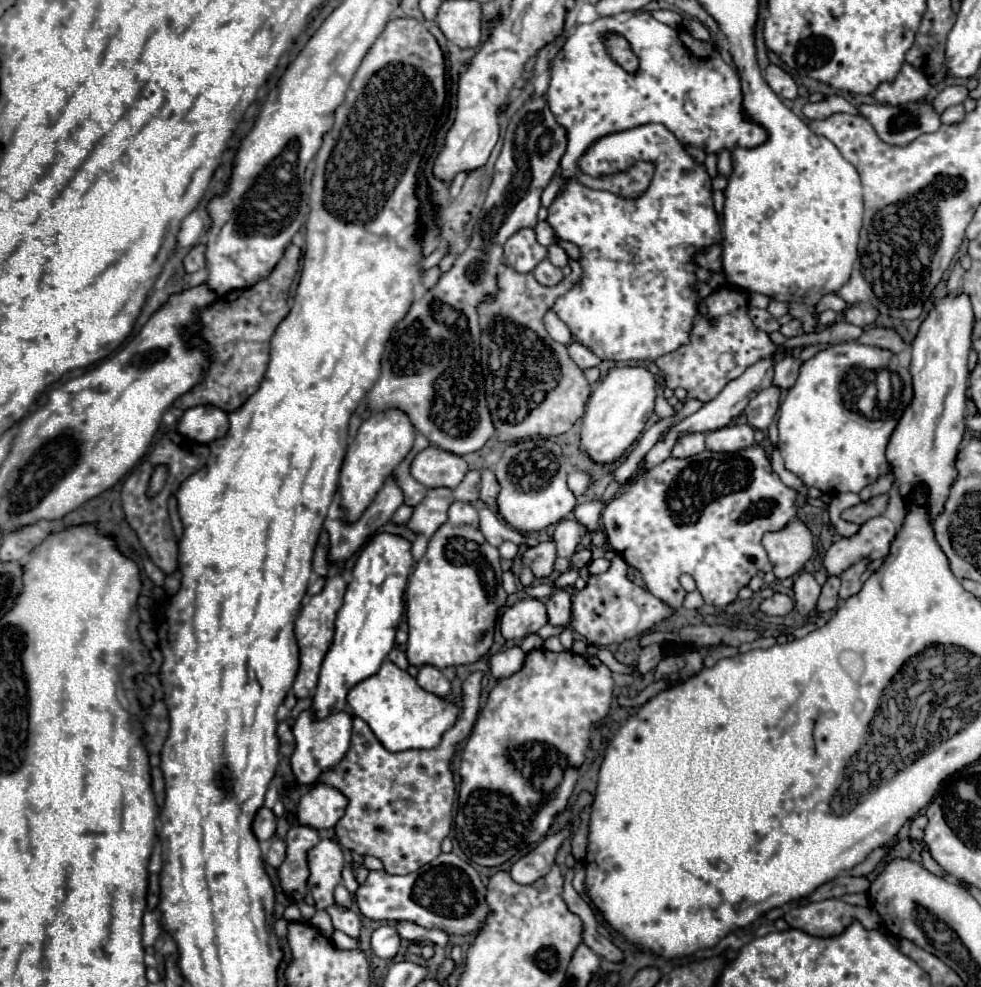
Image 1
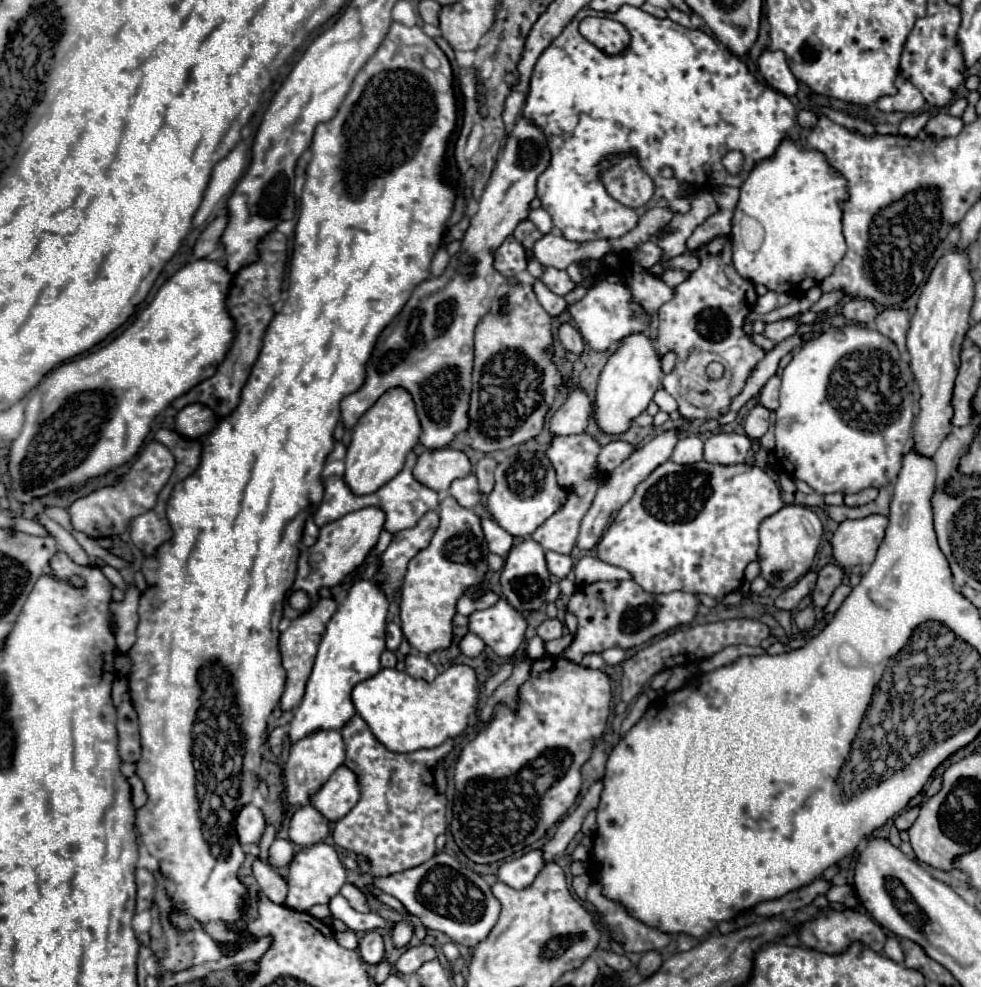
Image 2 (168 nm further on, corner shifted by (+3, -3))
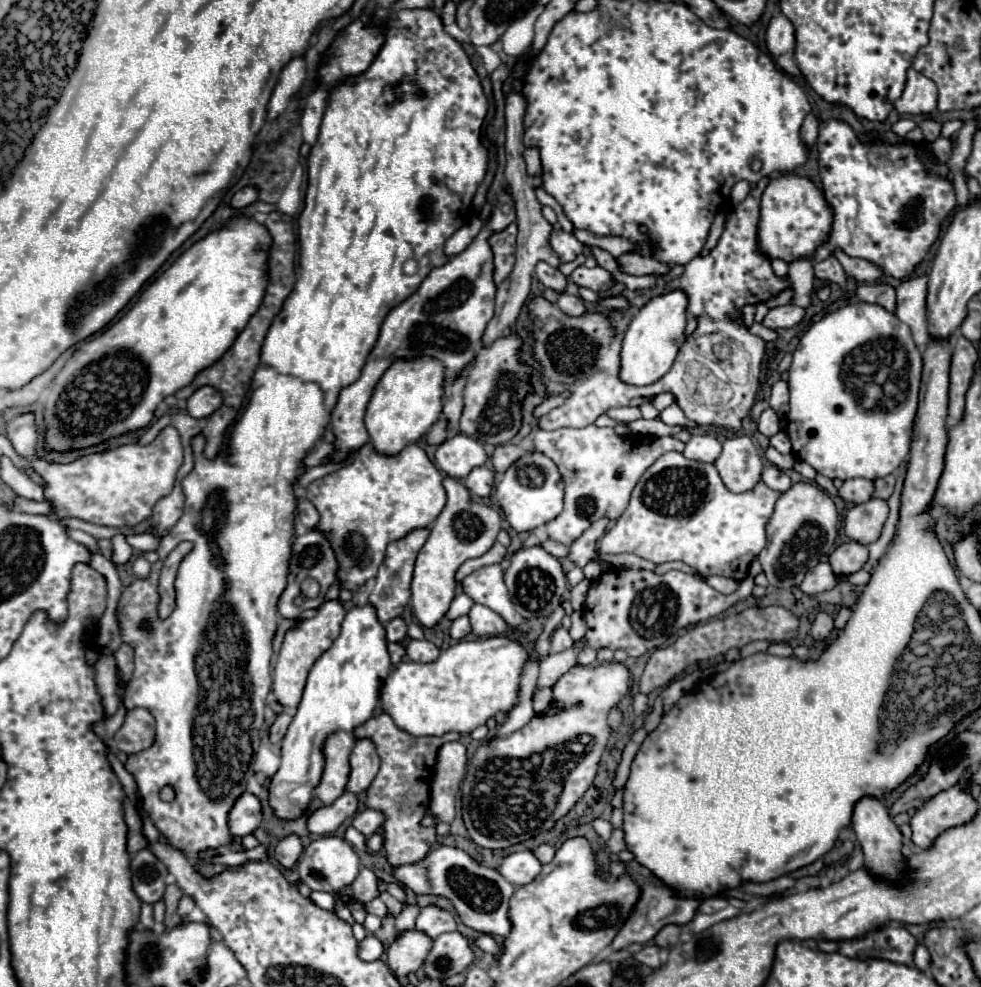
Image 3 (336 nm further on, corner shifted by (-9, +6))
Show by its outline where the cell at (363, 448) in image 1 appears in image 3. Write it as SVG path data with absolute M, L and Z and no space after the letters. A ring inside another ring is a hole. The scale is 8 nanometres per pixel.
M432 357L414 361L396 361L378 381L366 409L366 429L370 443L378 453L400 453L406 445L418 441L442 415L444 367Z

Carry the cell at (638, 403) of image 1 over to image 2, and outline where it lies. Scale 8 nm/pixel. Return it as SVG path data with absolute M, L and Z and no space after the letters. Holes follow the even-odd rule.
M634 332L622 338L618 350L608 358L602 368L598 388L596 388L596 420L598 426L608 434L620 434L630 428L632 420L646 410L658 382L662 378L660 356L654 348L654 340L644 332Z

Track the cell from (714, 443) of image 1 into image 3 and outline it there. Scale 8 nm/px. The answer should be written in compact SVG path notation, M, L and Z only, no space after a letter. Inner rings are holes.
M748 435L728 437L714 465L726 487L734 493L752 489L762 477L762 469L764 469L762 457L758 455Z

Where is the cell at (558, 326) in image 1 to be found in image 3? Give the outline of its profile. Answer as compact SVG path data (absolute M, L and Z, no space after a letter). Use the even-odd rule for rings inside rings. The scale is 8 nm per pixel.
M538 263L536 265L536 277L550 289L554 289L556 293L564 293L566 291L566 277L552 265L548 263Z

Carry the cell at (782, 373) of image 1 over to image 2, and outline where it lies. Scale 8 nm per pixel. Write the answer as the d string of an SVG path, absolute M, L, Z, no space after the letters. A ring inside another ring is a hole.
M772 376L764 384L764 388L760 392L760 404L764 408L768 408L768 410L776 410L778 408L778 388L780 388L780 378L778 376Z

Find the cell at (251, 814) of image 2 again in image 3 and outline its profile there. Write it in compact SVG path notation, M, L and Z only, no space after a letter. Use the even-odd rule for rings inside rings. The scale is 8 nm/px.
M244 793L234 809L228 815L228 825L232 835L236 837L244 837L254 833L260 825L262 825L262 803L256 795L252 793Z

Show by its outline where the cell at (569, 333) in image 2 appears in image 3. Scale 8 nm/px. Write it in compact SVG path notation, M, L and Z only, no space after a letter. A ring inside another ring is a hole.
M560 293L560 299L558 299L556 307L562 313L570 315L570 317L582 317L582 315L586 315L584 301L580 297L574 297L574 295L568 295L568 293Z

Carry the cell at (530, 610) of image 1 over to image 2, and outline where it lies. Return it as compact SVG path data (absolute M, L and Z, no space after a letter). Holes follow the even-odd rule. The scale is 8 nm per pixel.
M504 598L488 610L476 610L468 616L468 630L480 636L500 658L512 658L520 650L526 626L522 614L518 614Z

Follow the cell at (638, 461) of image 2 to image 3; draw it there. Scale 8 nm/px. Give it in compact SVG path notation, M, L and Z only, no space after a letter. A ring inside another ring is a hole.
M606 517L598 519L594 525L590 525L590 529L586 529L586 533L582 533L582 537L570 545L568 559L572 559L578 567L584 567L588 561L598 557L596 543L606 533L608 525L610 525L610 521Z

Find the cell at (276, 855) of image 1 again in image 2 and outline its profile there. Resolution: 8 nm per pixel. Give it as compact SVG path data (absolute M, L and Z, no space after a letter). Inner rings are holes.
M276 838L270 846L270 852L268 852L268 864L274 866L274 868L282 868L282 866L288 866L292 856L294 856L294 846L290 840L282 840L282 838Z

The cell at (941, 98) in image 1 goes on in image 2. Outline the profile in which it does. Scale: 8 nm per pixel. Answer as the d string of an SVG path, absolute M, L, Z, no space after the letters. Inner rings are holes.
M926 112L926 114L918 114L918 116L910 116L910 118L906 118L906 120L898 126L898 134L900 134L900 136L916 138L918 132L922 130L922 126L928 122L930 116L932 116L932 114Z

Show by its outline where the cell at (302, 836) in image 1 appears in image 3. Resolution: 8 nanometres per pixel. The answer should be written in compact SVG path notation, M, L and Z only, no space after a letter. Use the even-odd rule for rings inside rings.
M344 793L342 797L338 797L334 803L330 805L324 805L320 809L316 809L306 825L308 825L308 831L314 833L314 835L330 835L334 833L348 817L352 817L358 809L358 795L354 793Z

